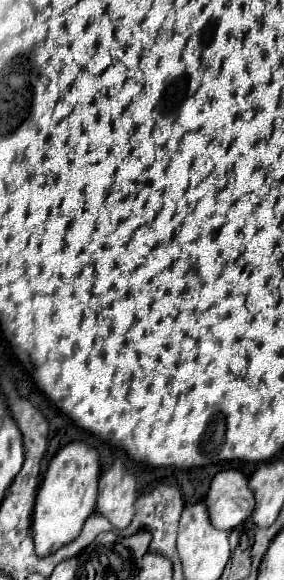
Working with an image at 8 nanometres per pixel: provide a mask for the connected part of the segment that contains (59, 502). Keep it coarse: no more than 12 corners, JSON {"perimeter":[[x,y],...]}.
{"perimeter":[[81,441],[49,463],[31,535],[49,557],[95,511],[99,455]]}

